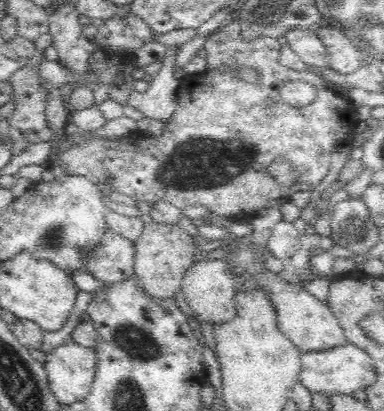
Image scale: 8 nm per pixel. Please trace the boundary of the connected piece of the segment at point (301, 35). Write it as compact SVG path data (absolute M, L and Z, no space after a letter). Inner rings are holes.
M302 28L289 30L285 37L291 50L306 65L331 69L329 67L329 55L327 55L323 41L318 37L317 33L310 32L308 28Z

